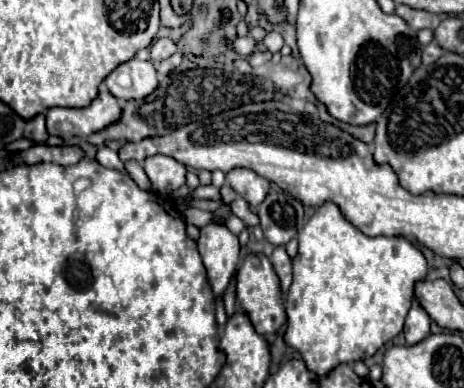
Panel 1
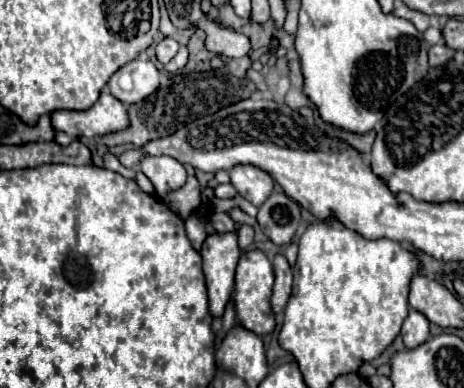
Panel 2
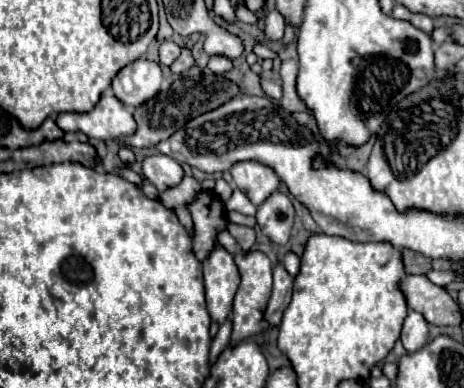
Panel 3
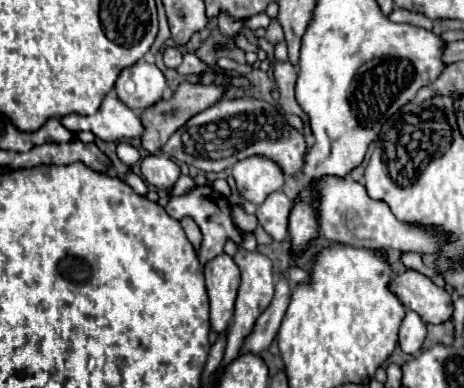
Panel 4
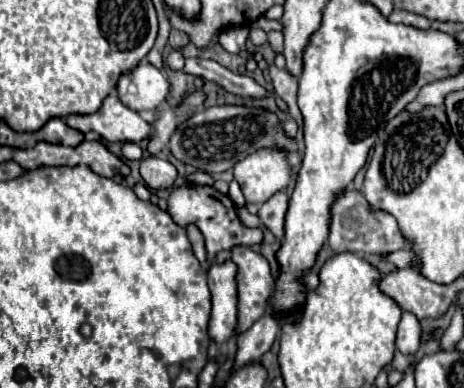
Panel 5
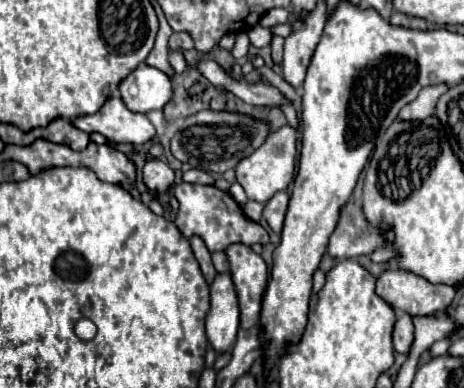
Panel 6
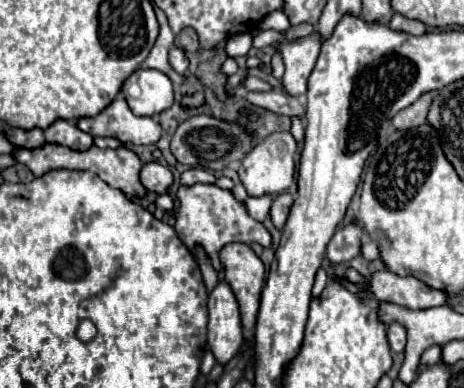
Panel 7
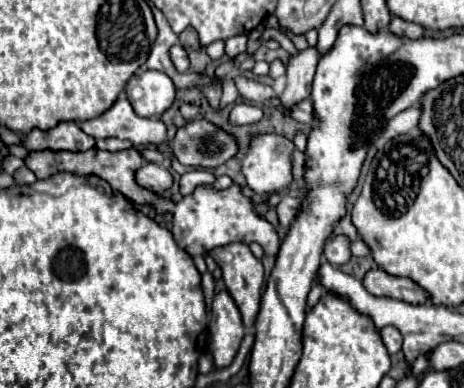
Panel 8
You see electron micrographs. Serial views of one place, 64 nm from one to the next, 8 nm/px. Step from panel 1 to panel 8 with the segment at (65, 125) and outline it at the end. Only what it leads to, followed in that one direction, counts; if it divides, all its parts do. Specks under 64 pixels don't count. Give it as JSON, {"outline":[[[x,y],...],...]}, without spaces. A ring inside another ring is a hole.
{"outline":[[[122,94],[112,108],[108,108],[104,114],[86,120],[80,124],[80,128],[94,136],[94,138],[120,138],[130,140],[134,146],[138,144],[160,144],[166,140],[166,126],[158,118],[140,118],[128,98]]]}

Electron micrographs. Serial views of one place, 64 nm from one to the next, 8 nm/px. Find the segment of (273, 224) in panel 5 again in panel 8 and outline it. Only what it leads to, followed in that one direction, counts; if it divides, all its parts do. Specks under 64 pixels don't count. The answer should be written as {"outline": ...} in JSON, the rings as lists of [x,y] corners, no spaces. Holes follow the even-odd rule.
{"outline":[[[282,196],[282,200],[278,202],[276,206],[276,214],[278,214],[278,224],[288,228],[296,216],[300,208],[300,200],[298,198],[292,198],[292,196]]]}

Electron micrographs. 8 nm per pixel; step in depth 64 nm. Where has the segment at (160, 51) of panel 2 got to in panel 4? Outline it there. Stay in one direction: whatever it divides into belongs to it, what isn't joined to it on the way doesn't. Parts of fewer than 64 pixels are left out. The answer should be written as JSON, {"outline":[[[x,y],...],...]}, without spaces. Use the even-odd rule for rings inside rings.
{"outline":[[[170,46],[170,48],[164,50],[164,64],[166,64],[168,68],[176,68],[180,62],[182,62],[182,52],[180,52],[178,48]]]}

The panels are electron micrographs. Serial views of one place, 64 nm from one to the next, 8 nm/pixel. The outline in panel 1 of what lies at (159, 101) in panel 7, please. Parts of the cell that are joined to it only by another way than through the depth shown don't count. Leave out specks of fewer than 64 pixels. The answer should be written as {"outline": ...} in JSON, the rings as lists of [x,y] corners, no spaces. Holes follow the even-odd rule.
{"outline":[[[132,58],[116,66],[104,80],[108,90],[118,100],[138,100],[152,94],[158,86],[156,68],[148,60]]]}

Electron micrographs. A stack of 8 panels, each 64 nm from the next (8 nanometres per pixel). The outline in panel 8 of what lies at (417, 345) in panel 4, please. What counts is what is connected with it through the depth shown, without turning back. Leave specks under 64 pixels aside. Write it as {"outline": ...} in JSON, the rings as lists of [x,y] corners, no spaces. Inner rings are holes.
{"outline":[[[386,326],[386,328],[380,330],[380,334],[382,334],[382,340],[384,340],[390,354],[396,354],[402,348],[402,334],[400,334],[398,328]]]}

